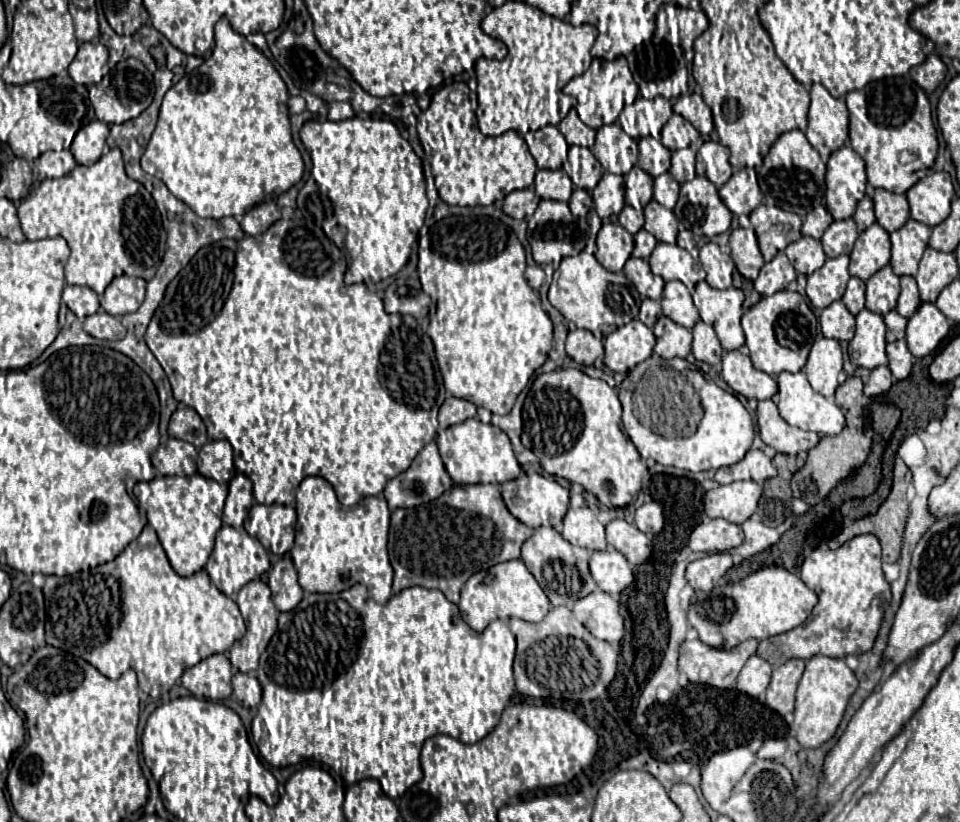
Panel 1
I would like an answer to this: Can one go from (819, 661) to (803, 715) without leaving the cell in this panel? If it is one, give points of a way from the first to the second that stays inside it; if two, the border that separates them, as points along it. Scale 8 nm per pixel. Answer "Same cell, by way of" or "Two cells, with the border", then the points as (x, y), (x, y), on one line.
Same cell, by way of (815, 684), (806, 703)

